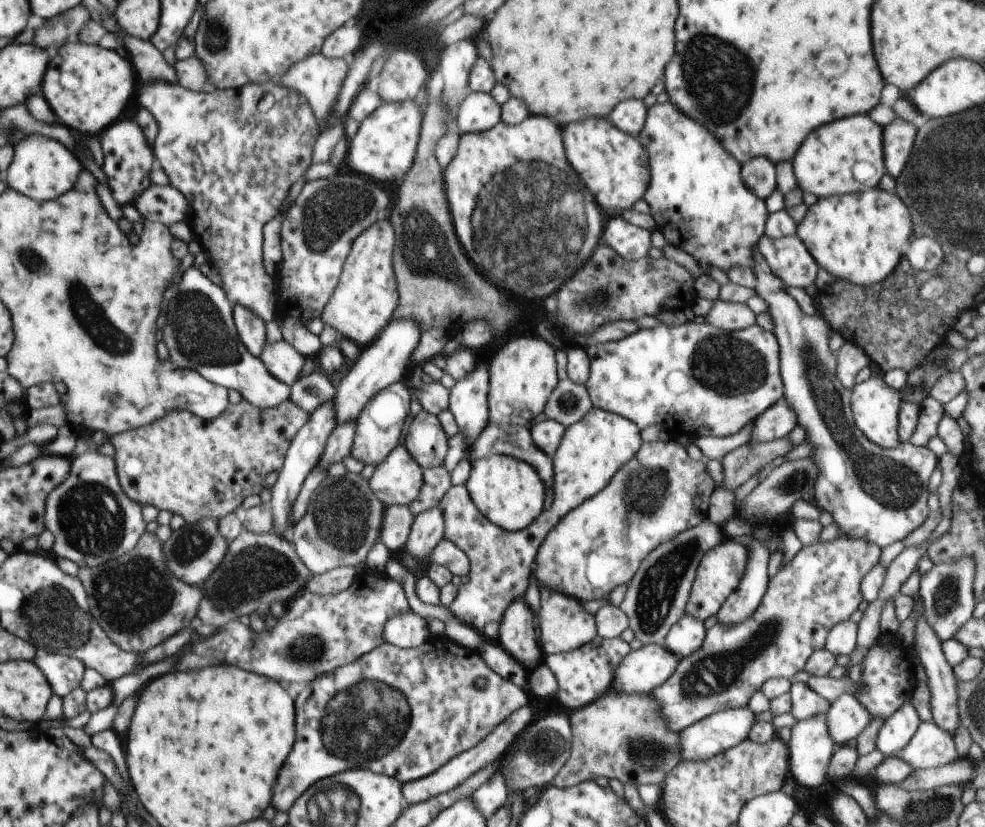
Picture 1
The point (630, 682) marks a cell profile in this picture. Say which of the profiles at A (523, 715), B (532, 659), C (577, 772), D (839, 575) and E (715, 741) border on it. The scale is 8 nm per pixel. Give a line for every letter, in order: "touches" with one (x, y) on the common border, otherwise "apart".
A: apart
B: apart
C: touches (632, 693)
D: touches (667, 677)
E: apart

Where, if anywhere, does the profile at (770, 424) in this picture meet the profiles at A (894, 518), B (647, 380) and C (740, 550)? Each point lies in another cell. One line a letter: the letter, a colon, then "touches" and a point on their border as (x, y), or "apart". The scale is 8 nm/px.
A: touches (790, 409)
B: touches (767, 407)
C: apart

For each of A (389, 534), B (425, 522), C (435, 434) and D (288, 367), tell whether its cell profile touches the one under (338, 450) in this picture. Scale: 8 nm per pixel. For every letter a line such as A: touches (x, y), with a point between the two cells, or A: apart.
A: apart
B: apart
C: apart
D: apart

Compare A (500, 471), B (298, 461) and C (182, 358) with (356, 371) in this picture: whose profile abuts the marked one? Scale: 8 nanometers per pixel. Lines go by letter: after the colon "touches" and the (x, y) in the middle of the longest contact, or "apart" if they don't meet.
A: apart
B: touches (334, 412)
C: apart

